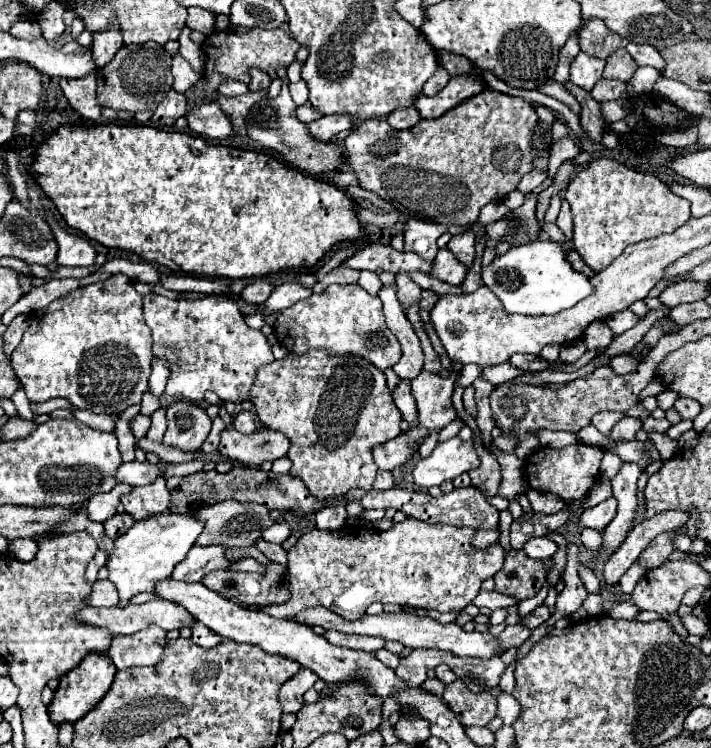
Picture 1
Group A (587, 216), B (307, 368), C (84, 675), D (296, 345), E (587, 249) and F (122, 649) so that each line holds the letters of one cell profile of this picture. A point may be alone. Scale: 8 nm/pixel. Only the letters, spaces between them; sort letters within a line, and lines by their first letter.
A E
B
C
D
F

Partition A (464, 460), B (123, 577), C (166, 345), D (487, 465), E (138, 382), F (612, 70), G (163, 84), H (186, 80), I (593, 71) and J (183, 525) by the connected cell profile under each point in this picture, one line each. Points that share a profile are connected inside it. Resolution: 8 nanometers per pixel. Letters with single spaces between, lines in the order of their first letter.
A
B J
C
D
E
F
G
H
I

